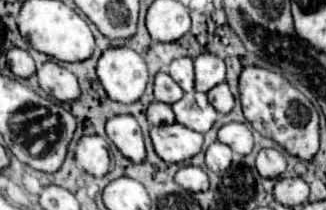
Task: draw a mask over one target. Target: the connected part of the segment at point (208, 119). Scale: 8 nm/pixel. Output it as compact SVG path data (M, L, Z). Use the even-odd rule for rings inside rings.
M198 91L184 93L180 101L172 103L172 111L178 123L198 133L206 133L218 117L216 109L206 99L206 93L198 93Z

